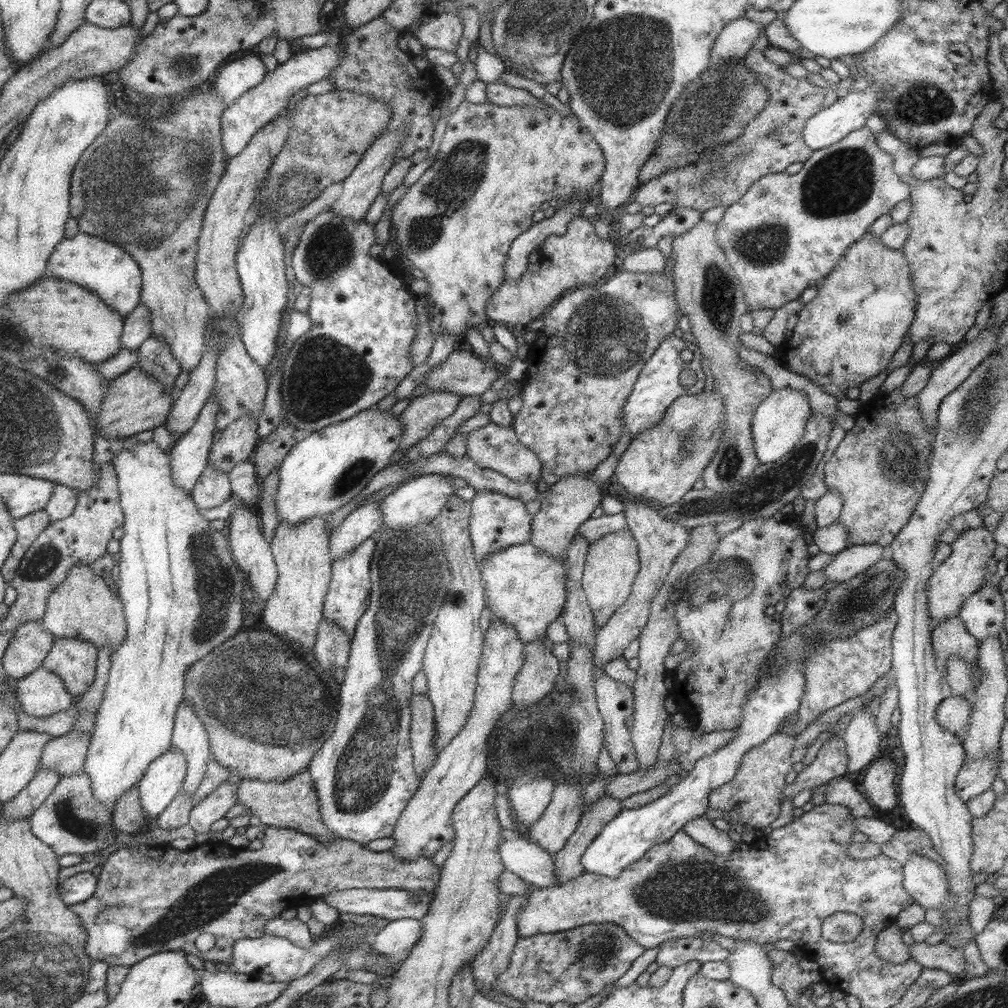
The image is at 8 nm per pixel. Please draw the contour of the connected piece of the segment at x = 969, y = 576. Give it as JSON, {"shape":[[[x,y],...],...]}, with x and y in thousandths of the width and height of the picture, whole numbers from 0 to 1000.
{"shape":[[[969,522],[957,528],[953,528],[942,541],[943,548],[939,554],[926,561],[926,568],[920,574],[920,607],[924,613],[924,620],[932,619],[934,615],[939,615],[943,611],[949,611],[955,596],[970,585],[973,574],[977,570],[977,557],[985,552],[986,537],[984,529],[975,522]]]}

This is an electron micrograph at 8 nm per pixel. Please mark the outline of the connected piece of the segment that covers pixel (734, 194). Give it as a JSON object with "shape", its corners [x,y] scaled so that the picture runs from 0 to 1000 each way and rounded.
{"shape":[[[745,48],[737,60],[738,65],[763,93],[753,114],[741,120],[733,136],[705,148],[697,148],[689,160],[634,183],[625,199],[637,205],[666,200],[668,205],[680,204],[695,211],[707,204],[722,205],[730,201],[752,177],[778,171],[785,162],[798,162],[805,155],[807,149],[797,141],[797,124],[801,117],[829,101],[834,92],[808,85],[801,78],[784,75],[777,65],[763,62],[751,49]]]}

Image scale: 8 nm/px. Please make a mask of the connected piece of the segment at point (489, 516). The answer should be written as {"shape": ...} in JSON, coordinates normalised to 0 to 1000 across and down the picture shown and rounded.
{"shape":[[[471,486],[466,500],[465,531],[473,562],[489,547],[525,537],[528,513],[521,504],[521,498],[491,486]]]}

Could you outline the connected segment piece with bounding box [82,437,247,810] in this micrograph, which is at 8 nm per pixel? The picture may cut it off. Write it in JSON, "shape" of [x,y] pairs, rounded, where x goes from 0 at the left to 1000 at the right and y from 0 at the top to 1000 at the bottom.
{"shape":[[[127,434],[119,435],[104,435],[100,436],[100,438],[105,440],[106,438],[113,438],[118,437],[121,438],[121,444],[118,449],[113,451],[108,456],[109,462],[114,465],[114,473],[116,473],[116,487],[118,487],[118,502],[122,507],[122,520],[120,525],[123,527],[122,533],[118,536],[118,556],[116,562],[118,564],[117,591],[122,599],[122,609],[125,619],[124,633],[122,637],[118,637],[116,645],[112,645],[109,648],[110,663],[108,664],[108,671],[106,672],[106,679],[102,686],[102,693],[100,693],[97,704],[95,705],[95,713],[90,724],[90,731],[88,733],[88,739],[85,745],[84,755],[82,758],[82,767],[88,772],[89,784],[92,793],[104,801],[112,802],[112,800],[118,795],[122,786],[128,785],[143,768],[146,760],[154,754],[156,751],[160,751],[169,741],[169,733],[172,724],[172,710],[176,700],[183,689],[184,668],[186,664],[193,658],[193,656],[200,654],[205,648],[217,639],[217,637],[223,636],[225,633],[229,633],[237,621],[239,621],[239,615],[241,615],[241,609],[239,609],[239,597],[237,595],[237,589],[240,589],[241,580],[245,577],[239,565],[235,563],[233,556],[229,552],[229,546],[227,546],[226,534],[223,526],[213,527],[209,524],[207,516],[201,514],[196,509],[196,504],[193,502],[188,490],[182,488],[180,484],[176,484],[172,480],[172,474],[170,474],[170,454],[168,454],[168,447],[160,446],[158,440],[154,440],[152,437],[145,438],[130,438]]]}

